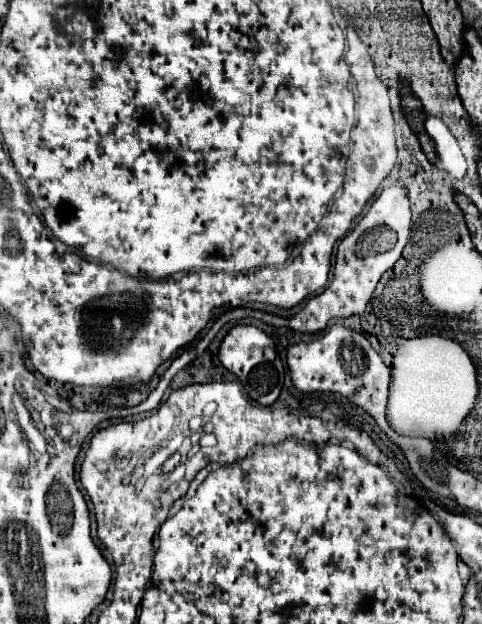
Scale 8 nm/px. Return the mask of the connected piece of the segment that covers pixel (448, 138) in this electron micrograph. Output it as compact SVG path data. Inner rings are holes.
M430 116L426 120L426 132L436 142L440 170L444 170L446 174L450 174L454 178L462 178L466 172L466 158L458 146L458 140L448 130L448 126L440 118Z

